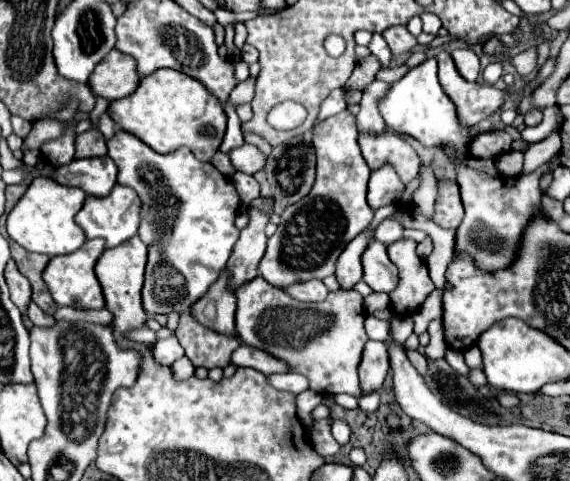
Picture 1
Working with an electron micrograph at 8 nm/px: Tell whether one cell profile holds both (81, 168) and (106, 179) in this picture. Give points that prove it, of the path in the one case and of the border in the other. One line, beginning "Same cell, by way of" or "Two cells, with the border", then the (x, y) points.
Same cell, by way of (105, 178)

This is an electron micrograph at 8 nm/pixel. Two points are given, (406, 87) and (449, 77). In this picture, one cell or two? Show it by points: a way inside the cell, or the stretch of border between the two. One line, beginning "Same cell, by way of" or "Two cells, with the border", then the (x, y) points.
Two cells, with the border (435, 57), (438, 66), (437, 74), (442, 89), (453, 101), (453, 104), (456, 105), (460, 121), (464, 125), (472, 126)

